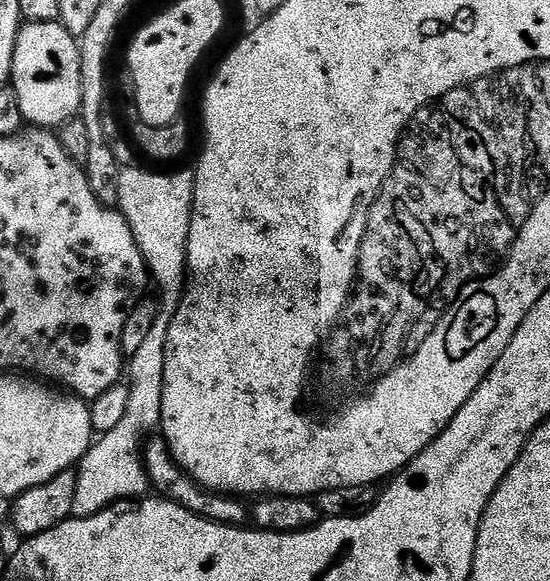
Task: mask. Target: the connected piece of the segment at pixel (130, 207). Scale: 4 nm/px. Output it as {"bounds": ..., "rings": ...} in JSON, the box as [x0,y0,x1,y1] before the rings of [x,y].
{"bounds":[72,167,195,519],"rings":[[[131,167],[119,172],[118,210],[127,218],[129,229],[133,229],[133,237],[141,249],[143,259],[147,262],[150,278],[163,290],[162,313],[156,314],[153,329],[145,336],[145,341],[129,357],[125,367],[125,382],[129,389],[129,402],[125,409],[125,421],[117,424],[117,429],[99,435],[87,450],[87,454],[77,464],[77,497],[73,497],[72,516],[77,519],[93,517],[114,503],[135,501],[146,496],[149,491],[147,470],[143,468],[141,448],[151,431],[163,421],[163,394],[165,393],[165,341],[167,330],[171,324],[171,316],[179,308],[183,292],[187,286],[187,242],[189,241],[189,225],[191,224],[191,203],[195,199],[195,180],[192,172],[179,171],[176,175],[158,175],[155,171],[142,171],[139,167]]]}

